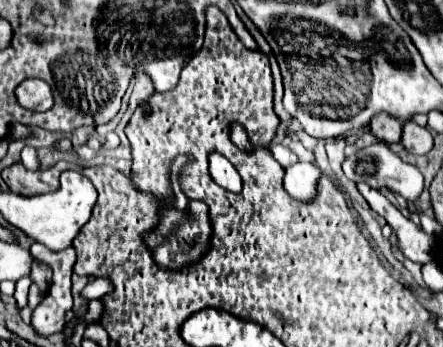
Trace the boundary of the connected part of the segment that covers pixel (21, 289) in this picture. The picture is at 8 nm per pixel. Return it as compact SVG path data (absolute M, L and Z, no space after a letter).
M22 277L16 281L16 301L18 301L18 307L24 307L26 305L26 295L28 295L28 287L32 285L32 279L30 277Z

